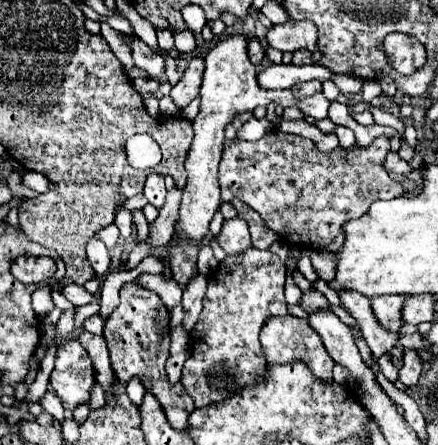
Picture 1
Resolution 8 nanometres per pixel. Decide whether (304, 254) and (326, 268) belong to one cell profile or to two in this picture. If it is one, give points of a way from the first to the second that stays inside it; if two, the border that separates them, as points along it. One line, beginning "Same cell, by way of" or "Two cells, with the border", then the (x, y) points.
Two cells, with the border (313, 248), (311, 253), (311, 263), (313, 264), (315, 271), (317, 272), (318, 278)

